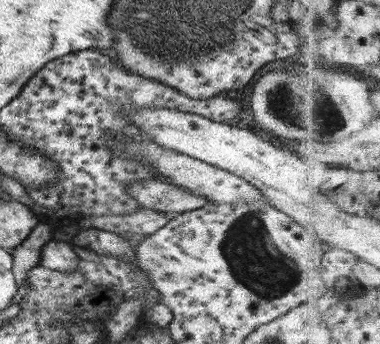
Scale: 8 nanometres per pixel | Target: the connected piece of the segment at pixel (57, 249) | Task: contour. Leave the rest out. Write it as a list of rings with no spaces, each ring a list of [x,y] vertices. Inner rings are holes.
[[[50,239],[40,249],[39,266],[43,266],[58,273],[71,273],[78,266],[80,260],[71,250],[66,241]]]

